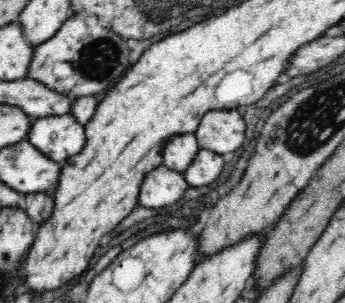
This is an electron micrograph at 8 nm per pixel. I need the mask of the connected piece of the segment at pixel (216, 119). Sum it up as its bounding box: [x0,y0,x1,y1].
[194,110,246,154]

